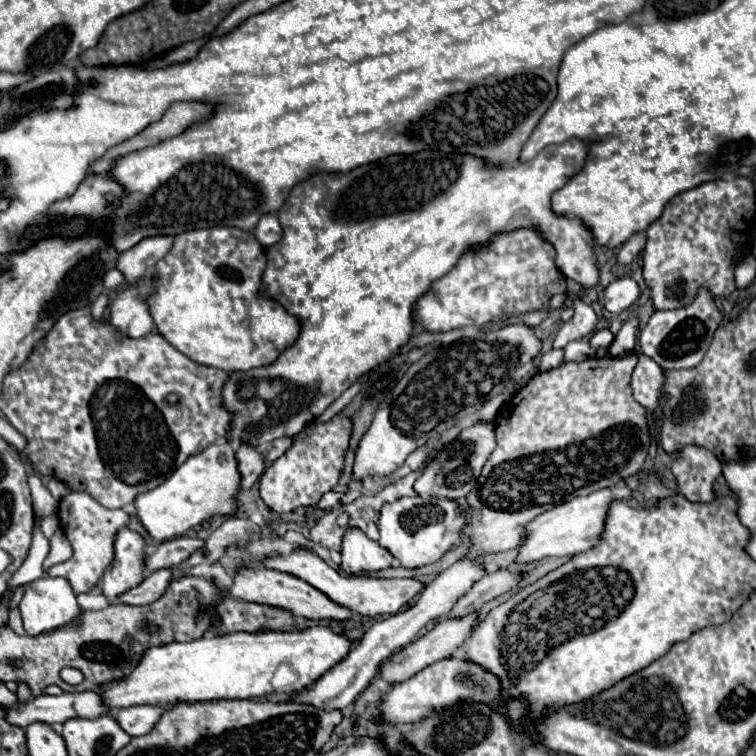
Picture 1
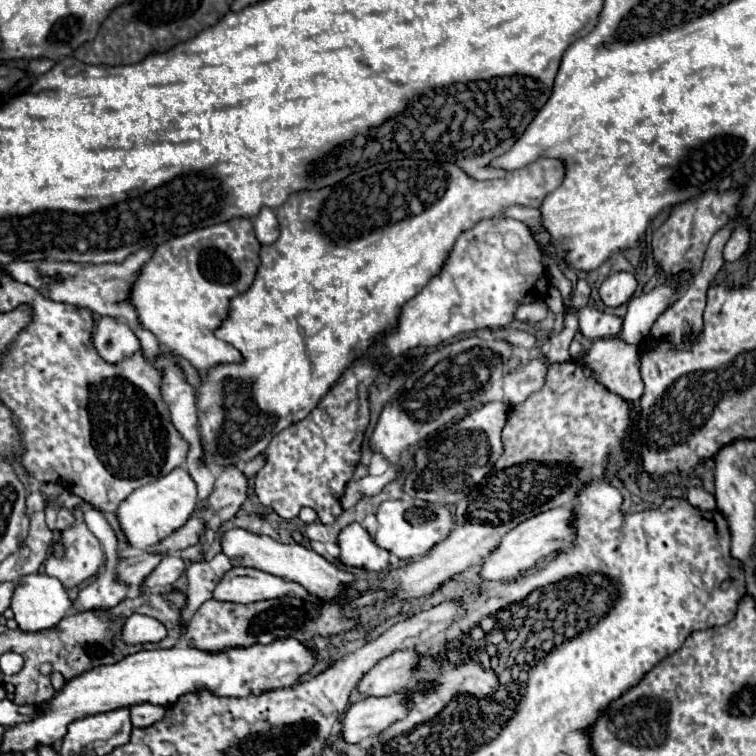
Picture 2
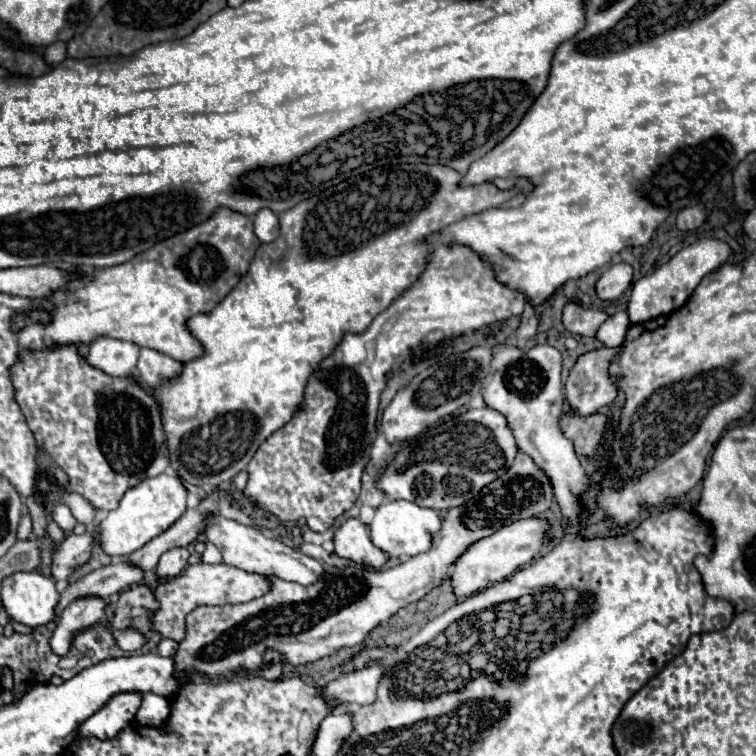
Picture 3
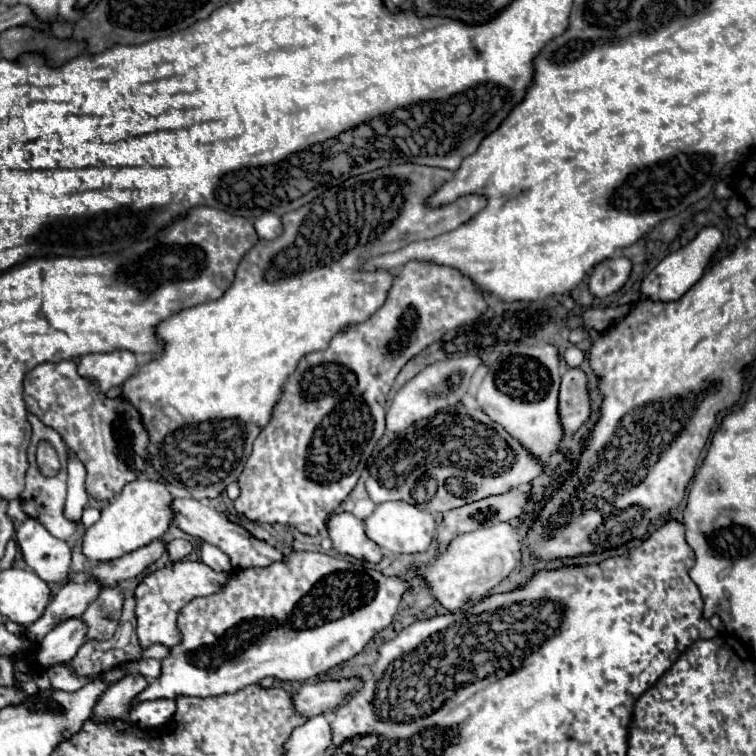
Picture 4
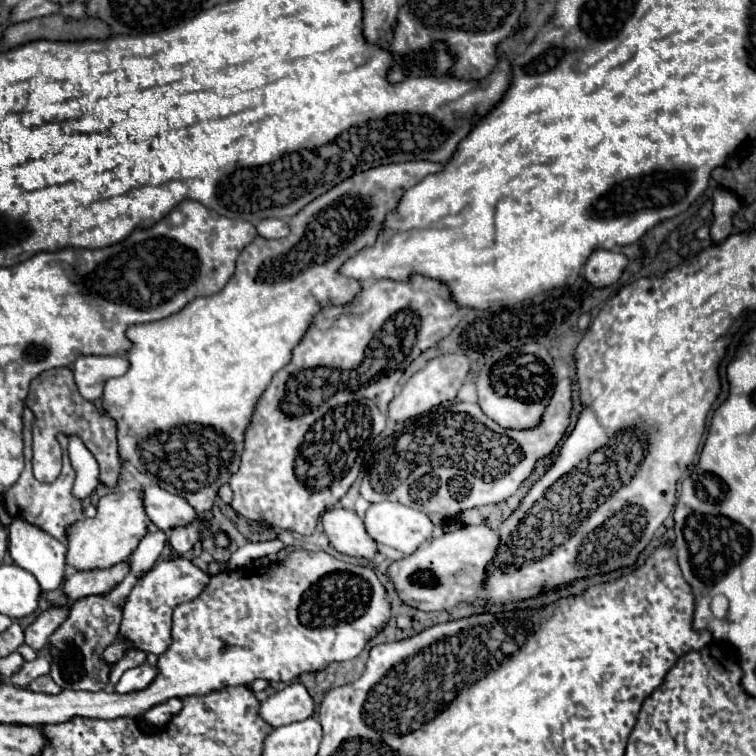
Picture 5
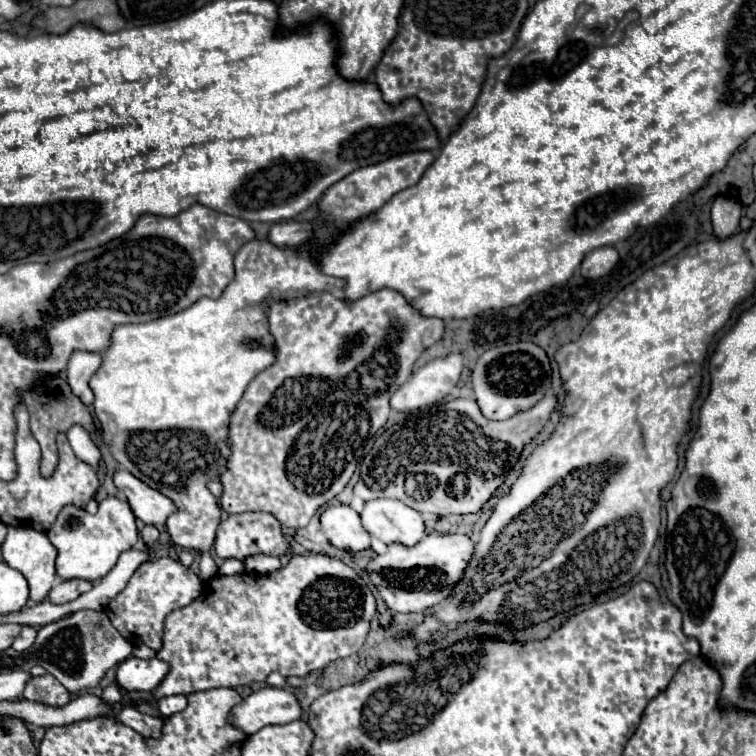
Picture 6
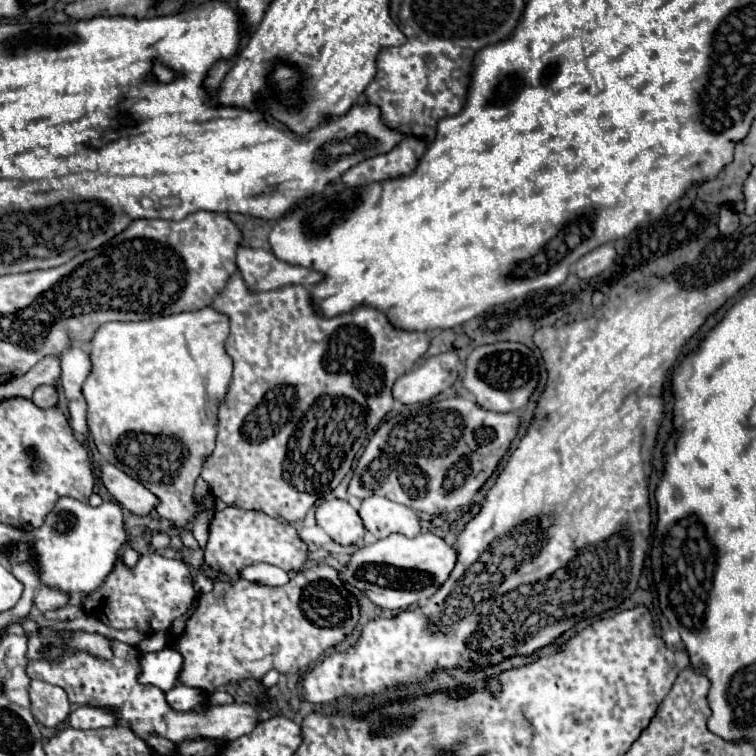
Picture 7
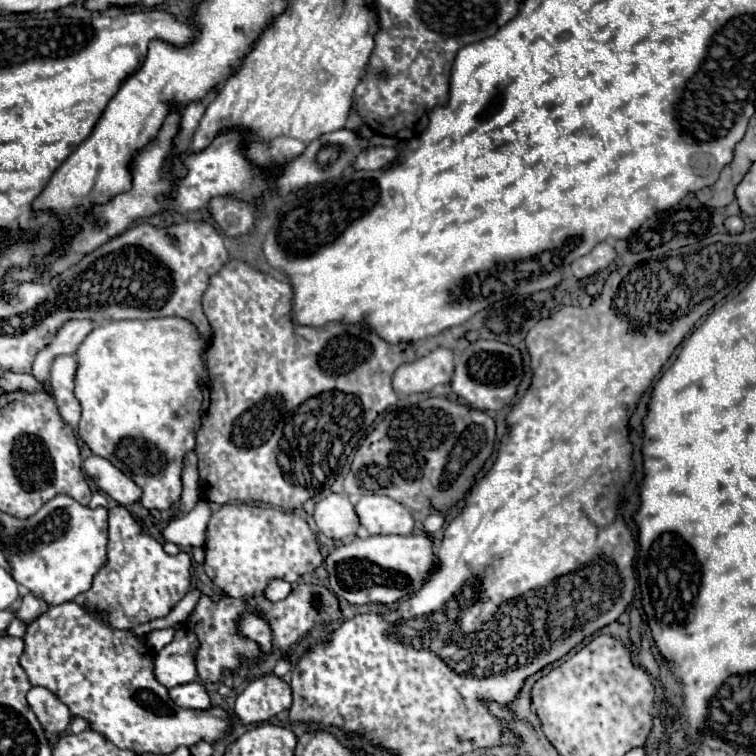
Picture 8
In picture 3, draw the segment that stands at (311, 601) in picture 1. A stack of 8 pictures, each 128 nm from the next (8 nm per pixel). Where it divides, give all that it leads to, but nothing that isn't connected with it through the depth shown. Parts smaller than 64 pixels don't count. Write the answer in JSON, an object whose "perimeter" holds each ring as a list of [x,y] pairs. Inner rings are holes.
{"perimeter":[[[194,564],[188,566],[184,574],[160,582],[154,590],[156,600],[160,602],[160,610],[154,614],[154,628],[164,636],[180,642],[184,638],[184,618],[190,610],[202,604],[242,604],[254,598],[264,596],[272,588],[270,578],[262,574],[248,574],[240,568],[232,568],[228,564]]]}

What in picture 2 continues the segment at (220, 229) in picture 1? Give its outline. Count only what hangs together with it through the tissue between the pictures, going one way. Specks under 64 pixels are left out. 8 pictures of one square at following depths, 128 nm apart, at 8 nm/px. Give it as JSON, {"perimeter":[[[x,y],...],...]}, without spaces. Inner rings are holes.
{"perimeter":[[[236,218],[160,244],[140,270],[130,300],[138,310],[142,326],[148,328],[168,352],[186,358],[194,368],[210,370],[218,364],[244,362],[242,354],[214,332],[228,316],[230,300],[252,286],[258,266],[260,242],[254,236],[252,222],[248,218]]]}

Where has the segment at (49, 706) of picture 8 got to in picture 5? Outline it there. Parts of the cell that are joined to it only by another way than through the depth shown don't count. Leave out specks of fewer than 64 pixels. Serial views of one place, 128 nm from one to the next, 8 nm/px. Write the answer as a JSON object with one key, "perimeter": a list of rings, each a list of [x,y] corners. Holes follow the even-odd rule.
{"perimeter":[[[38,676],[36,680],[32,680],[28,688],[32,688],[34,692],[44,692],[44,694],[58,694],[62,690],[50,676]]]}

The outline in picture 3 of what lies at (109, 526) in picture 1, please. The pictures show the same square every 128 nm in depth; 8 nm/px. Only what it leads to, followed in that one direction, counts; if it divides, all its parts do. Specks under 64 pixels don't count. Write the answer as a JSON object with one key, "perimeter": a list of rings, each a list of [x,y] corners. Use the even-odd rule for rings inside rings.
{"perimeter":[[[86,530],[84,536],[66,536],[52,554],[52,576],[56,580],[68,580],[76,568],[88,564],[92,548],[94,540],[90,530]]]}

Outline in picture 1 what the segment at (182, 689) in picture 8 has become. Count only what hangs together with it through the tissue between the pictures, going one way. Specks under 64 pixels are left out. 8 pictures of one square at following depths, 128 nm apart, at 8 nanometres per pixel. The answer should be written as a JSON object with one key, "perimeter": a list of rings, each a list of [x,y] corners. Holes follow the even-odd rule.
{"perimeter":[[[130,706],[120,708],[116,712],[116,722],[120,728],[130,736],[142,736],[152,730],[152,724],[160,718],[160,712],[164,712],[160,706]]]}

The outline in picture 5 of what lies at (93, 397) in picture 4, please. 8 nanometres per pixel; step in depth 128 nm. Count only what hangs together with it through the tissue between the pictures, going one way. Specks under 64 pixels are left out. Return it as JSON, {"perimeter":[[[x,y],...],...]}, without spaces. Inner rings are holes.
{"perimeter":[[[52,368],[42,372],[30,382],[30,392],[26,396],[26,406],[34,412],[38,420],[48,420],[56,430],[60,430],[66,436],[78,436],[84,446],[94,454],[100,466],[100,482],[108,488],[118,484],[120,472],[122,472],[122,458],[118,452],[118,440],[116,440],[116,420],[108,414],[100,412],[90,400],[84,400],[76,388],[74,376],[70,368]]]}

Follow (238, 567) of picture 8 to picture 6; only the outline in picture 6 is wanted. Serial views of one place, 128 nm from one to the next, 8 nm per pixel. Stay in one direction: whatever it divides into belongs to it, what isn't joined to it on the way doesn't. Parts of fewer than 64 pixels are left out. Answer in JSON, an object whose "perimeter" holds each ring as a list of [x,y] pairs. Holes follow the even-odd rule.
{"perimeter":[[[244,512],[244,514],[232,514],[228,520],[220,522],[216,530],[216,554],[220,558],[248,558],[252,554],[272,554],[272,556],[284,556],[288,552],[288,540],[282,534],[280,522],[266,512]]]}

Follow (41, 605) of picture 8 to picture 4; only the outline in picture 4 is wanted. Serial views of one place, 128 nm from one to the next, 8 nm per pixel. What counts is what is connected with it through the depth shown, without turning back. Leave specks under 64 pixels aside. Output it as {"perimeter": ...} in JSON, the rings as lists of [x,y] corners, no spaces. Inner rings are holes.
{"perimeter":[[[158,538],[130,554],[124,554],[116,560],[108,560],[106,564],[102,562],[102,564],[94,566],[88,572],[88,576],[96,578],[102,586],[114,586],[120,580],[136,578],[142,572],[146,572],[146,568],[150,568],[164,552],[166,552],[166,542],[162,538]]]}

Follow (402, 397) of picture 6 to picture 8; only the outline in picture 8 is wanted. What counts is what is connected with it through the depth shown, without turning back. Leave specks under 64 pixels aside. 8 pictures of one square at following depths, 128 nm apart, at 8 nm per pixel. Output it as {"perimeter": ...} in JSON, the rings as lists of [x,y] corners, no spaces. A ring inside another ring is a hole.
{"perimeter":[[[436,348],[428,356],[420,358],[420,360],[414,360],[412,364],[402,364],[394,372],[394,390],[398,394],[422,394],[422,392],[430,392],[434,386],[448,384],[452,380],[452,374],[454,374],[454,354],[452,354],[452,350]]]}

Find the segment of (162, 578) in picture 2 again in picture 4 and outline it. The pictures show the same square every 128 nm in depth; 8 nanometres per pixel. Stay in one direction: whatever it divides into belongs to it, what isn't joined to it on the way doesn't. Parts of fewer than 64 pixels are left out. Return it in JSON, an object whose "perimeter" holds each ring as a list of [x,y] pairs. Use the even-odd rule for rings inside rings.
{"perimeter":[[[172,540],[172,542],[168,544],[168,556],[170,556],[170,562],[184,560],[190,552],[192,552],[192,544],[186,542],[186,540]]]}

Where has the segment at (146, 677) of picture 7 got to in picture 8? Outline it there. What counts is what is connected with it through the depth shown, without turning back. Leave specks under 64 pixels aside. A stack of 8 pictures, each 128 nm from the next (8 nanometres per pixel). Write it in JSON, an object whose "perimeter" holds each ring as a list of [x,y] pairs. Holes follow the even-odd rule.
{"perimeter":[[[186,628],[178,630],[174,640],[168,646],[164,646],[154,658],[156,680],[166,688],[194,682],[196,680],[196,666],[194,666],[196,648],[198,648],[196,636],[192,636],[192,632],[188,632]]]}

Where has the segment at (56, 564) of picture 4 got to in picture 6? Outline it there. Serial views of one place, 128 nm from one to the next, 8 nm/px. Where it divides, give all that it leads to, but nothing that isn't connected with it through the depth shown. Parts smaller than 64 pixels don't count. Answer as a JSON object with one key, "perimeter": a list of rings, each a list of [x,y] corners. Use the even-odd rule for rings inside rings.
{"perimeter":[[[8,526],[8,536],[2,544],[2,558],[6,560],[8,566],[16,568],[18,572],[24,574],[24,578],[30,584],[30,600],[40,602],[48,596],[54,580],[56,580],[56,548],[52,546],[52,542],[48,540],[48,536],[44,532],[38,532],[34,528],[16,528],[16,526]]]}

